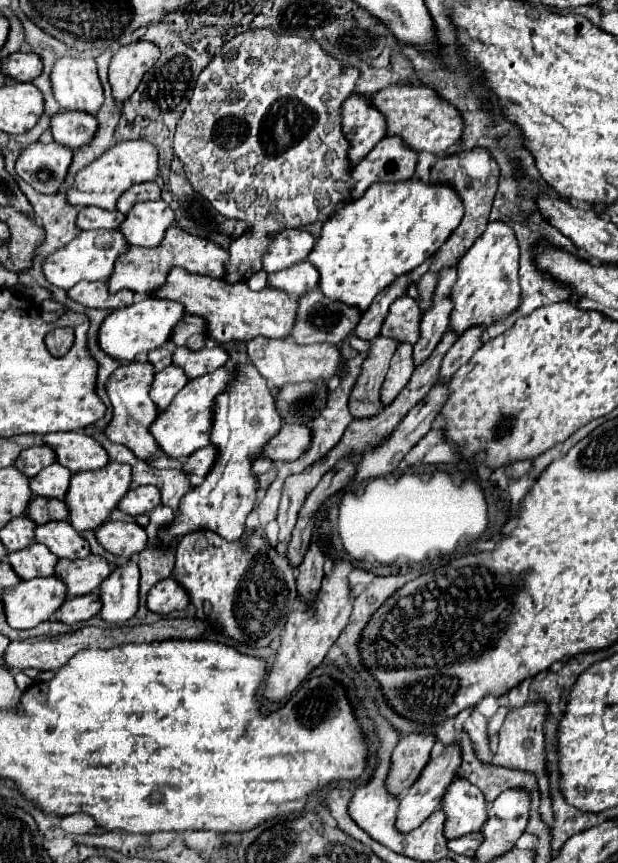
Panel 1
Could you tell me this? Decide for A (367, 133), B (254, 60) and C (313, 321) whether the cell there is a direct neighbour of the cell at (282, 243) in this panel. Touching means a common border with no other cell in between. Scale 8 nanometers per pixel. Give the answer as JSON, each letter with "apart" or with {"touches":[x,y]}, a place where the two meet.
{"A":"apart","B":{"touches":[269,241]},"C":"apart"}

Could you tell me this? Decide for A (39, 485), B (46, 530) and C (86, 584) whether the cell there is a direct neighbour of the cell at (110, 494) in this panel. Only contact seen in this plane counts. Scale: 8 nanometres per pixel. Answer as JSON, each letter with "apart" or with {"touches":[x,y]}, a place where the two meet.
{"A":{"touches":[68,486]},"B":{"touches":[72,526]},"C":"apart"}

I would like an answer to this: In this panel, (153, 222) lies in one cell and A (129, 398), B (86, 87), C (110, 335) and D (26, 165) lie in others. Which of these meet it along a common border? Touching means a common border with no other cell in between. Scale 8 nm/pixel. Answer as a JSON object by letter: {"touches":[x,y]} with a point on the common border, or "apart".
{"A":"apart","B":"apart","C":"apart","D":"apart"}

